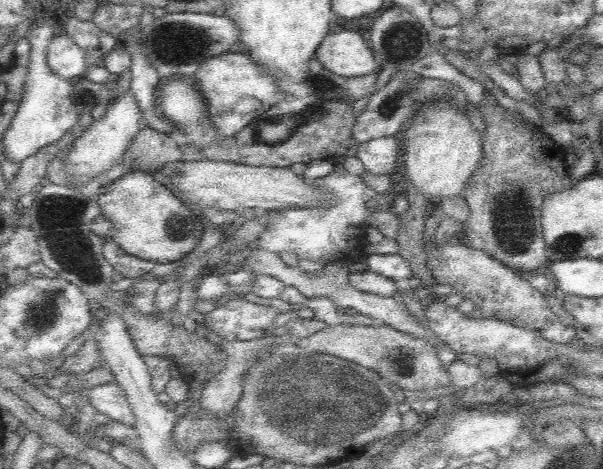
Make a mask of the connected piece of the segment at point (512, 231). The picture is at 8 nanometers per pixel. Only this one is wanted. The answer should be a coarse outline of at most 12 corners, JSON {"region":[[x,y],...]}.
{"region":[[489,89],[461,242],[513,270],[546,263],[546,195],[566,151]]}

